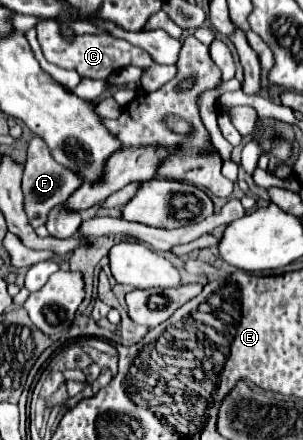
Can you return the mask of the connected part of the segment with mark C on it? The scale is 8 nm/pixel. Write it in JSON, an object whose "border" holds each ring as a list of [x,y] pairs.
{"border":[[[43,21],[37,27],[37,39],[43,51],[43,57],[61,67],[61,69],[73,69],[77,71],[81,77],[89,77],[89,79],[107,79],[113,71],[123,69],[127,65],[137,65],[137,67],[145,67],[147,71],[143,73],[143,91],[155,91],[159,89],[163,83],[171,81],[177,75],[177,67],[173,65],[157,65],[151,55],[139,47],[133,47],[131,43],[123,41],[123,39],[115,39],[109,35],[73,35],[73,37],[65,37],[57,23],[53,21]]]}

